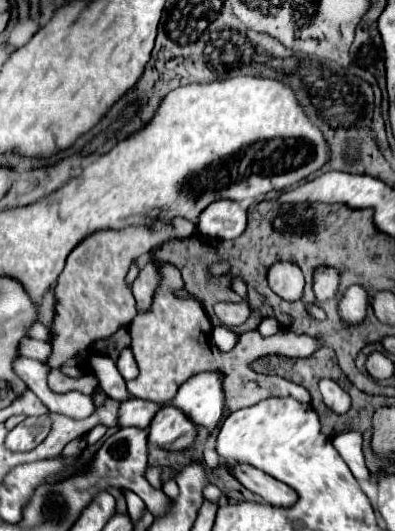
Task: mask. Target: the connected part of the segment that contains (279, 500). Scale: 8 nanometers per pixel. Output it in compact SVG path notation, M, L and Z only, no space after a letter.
M233 464L231 472L235 474L235 478L247 490L251 490L257 496L261 496L271 506L283 506L283 508L287 506L289 508L289 506L293 506L297 502L297 492L291 486L275 480L273 476L261 472L257 468L253 468L253 466Z

